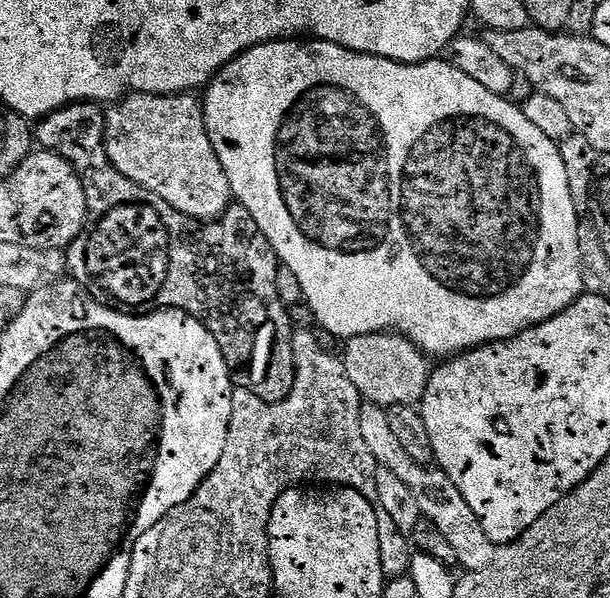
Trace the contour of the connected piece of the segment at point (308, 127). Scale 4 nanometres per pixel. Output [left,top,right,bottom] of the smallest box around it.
[201,39,584,359]

